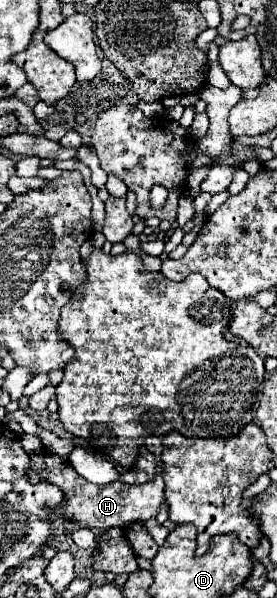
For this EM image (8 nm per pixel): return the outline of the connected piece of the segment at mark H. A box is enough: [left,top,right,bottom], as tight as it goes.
[30,455,164,531]

